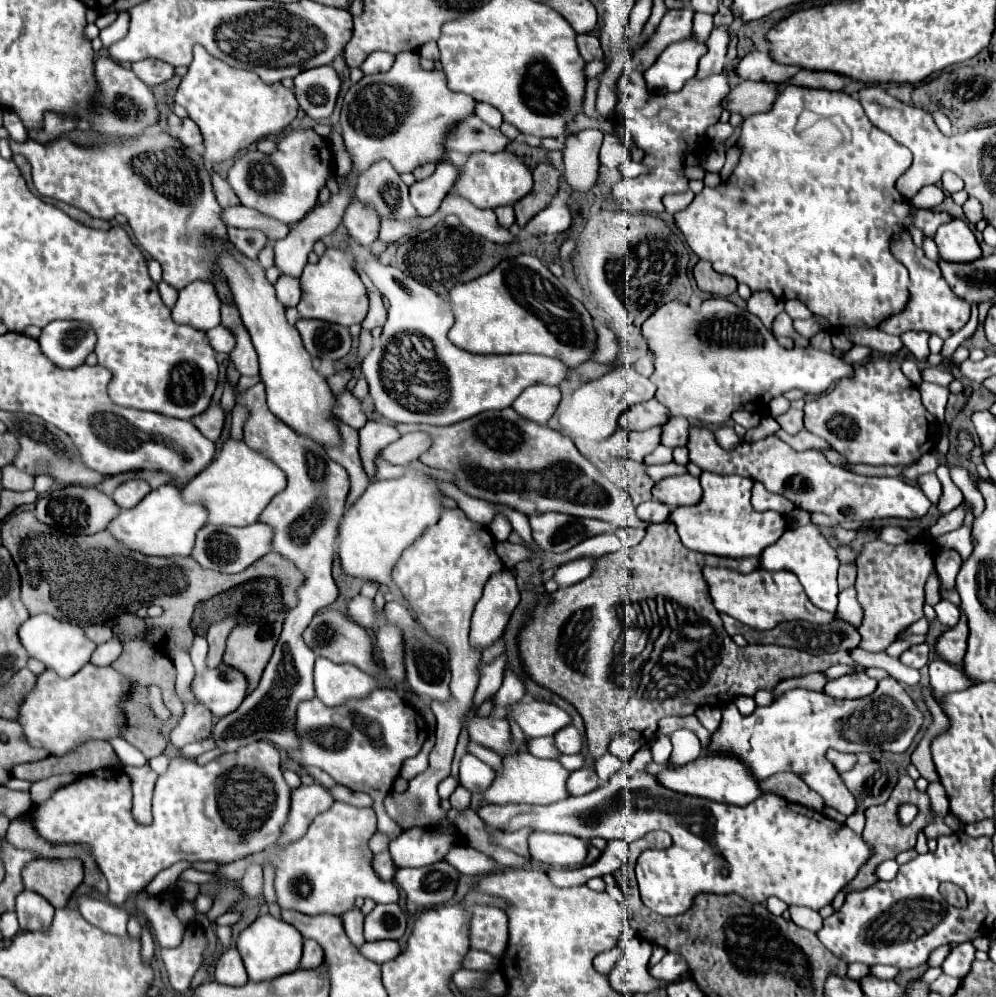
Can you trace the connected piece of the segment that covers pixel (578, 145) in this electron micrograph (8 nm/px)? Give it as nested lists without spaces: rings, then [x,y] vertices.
[[[596,128],[582,130],[566,138],[562,156],[564,156],[564,174],[572,188],[590,190],[598,176],[598,152],[602,144],[602,132]]]

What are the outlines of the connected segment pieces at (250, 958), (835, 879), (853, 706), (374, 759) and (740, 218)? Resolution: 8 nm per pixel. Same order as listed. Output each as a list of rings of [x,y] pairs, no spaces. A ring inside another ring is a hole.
[[[258,916],[248,928],[240,932],[236,938],[236,948],[242,956],[250,980],[270,980],[272,976],[282,976],[298,968],[302,958],[302,934],[298,934],[294,926],[288,926],[286,922],[280,922],[272,916]]]
[[[642,748],[604,786],[584,796],[576,796],[576,798],[570,796],[566,800],[560,800],[560,806],[524,806],[524,804],[490,806],[486,804],[478,810],[478,816],[490,828],[504,830],[504,832],[530,828],[536,832],[570,834],[584,840],[600,836],[604,840],[620,838],[624,842],[634,842],[642,838],[646,832],[666,830],[672,836],[672,846],[668,850],[642,852],[636,862],[636,878],[638,878],[642,902],[650,910],[662,916],[684,914],[690,908],[692,898],[700,892],[738,894],[752,904],[764,904],[770,896],[776,896],[788,906],[806,906],[812,910],[820,910],[834,900],[840,888],[844,888],[852,878],[856,878],[860,868],[874,854],[872,846],[864,842],[862,836],[854,834],[846,824],[838,826],[838,822],[822,816],[822,812],[816,812],[812,808],[808,810],[806,806],[798,806],[774,794],[764,794],[746,806],[718,804],[706,798],[678,794],[662,788],[654,780],[654,776],[644,774],[644,764],[648,762],[652,762],[652,754],[650,750]]]
[[[886,676],[878,682],[878,688],[864,698],[858,700],[836,700],[826,696],[824,692],[812,692],[812,690],[788,690],[782,696],[778,696],[770,706],[756,708],[750,716],[742,716],[734,702],[730,702],[722,708],[722,722],[718,730],[712,734],[712,746],[704,750],[704,754],[740,754],[744,762],[748,762],[748,770],[756,774],[756,778],[766,780],[768,776],[776,772],[792,772],[800,776],[810,790],[818,792],[824,798],[824,804],[830,808],[840,810],[842,814],[850,816],[856,810],[856,800],[848,792],[845,784],[837,771],[831,771],[831,763],[826,759],[828,748],[838,752],[904,752],[918,728],[922,726],[922,714],[916,710],[912,698],[902,690],[902,686]]]
[[[380,688],[368,698],[344,702],[344,706],[330,708],[318,698],[300,702],[296,708],[294,730],[300,746],[296,750],[286,750],[288,758],[300,766],[322,768],[338,784],[372,796],[374,808],[380,810],[378,830],[390,838],[396,838],[402,828],[386,816],[382,810],[382,800],[390,792],[402,762],[410,756],[416,756],[428,736],[428,726],[420,714],[410,708],[396,690]]]
[[[786,86],[780,96],[776,98],[776,102],[772,104],[772,110],[768,112],[758,112],[752,114],[744,120],[744,128],[740,130],[740,138],[738,138],[738,148],[740,148],[740,162],[736,164],[736,168],[732,170],[732,176],[726,182],[720,182],[714,188],[704,186],[704,190],[700,194],[694,196],[692,204],[682,210],[680,214],[674,214],[674,222],[678,226],[678,230],[684,234],[686,244],[690,246],[690,250],[706,262],[712,262],[712,268],[718,274],[728,274],[732,278],[736,278],[738,284],[746,284],[750,286],[752,292],[756,290],[770,290],[774,298],[782,298],[782,300],[798,300],[802,304],[806,304],[806,308],[828,320],[830,324],[830,332],[838,334],[842,328],[848,326],[860,326],[860,328],[880,328],[880,322],[884,322],[884,318],[890,318],[892,314],[900,314],[900,310],[904,310],[904,306],[908,304],[908,272],[904,270],[904,266],[900,266],[900,262],[896,262],[896,258],[892,258],[892,242],[896,236],[910,232],[910,226],[920,228],[922,234],[926,238],[932,238],[932,234],[936,232],[938,226],[942,226],[944,222],[950,220],[950,216],[946,212],[936,212],[930,208],[916,208],[912,206],[912,202],[908,198],[904,198],[898,190],[896,190],[896,180],[908,170],[908,166],[912,164],[912,152],[906,146],[900,146],[894,138],[890,138],[888,134],[884,134],[882,130],[878,130],[864,114],[862,106],[858,100],[850,98],[848,94],[842,92],[830,92],[830,90],[810,90],[810,88],[798,88],[798,86]],[[804,110],[812,110],[812,120],[817,121],[822,116],[831,116],[829,120],[842,133],[844,140],[848,142],[848,146],[814,146],[810,148],[810,140],[802,140],[802,132],[796,130],[796,122],[800,118],[800,114]],[[844,122],[852,132],[852,138],[846,140],[846,132],[844,132]],[[746,180],[752,180],[754,186],[746,186]]]

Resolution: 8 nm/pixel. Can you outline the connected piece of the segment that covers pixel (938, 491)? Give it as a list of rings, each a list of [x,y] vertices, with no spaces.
[[[922,474],[916,478],[916,484],[932,504],[938,504],[938,500],[942,496],[942,484],[936,478],[936,474]]]

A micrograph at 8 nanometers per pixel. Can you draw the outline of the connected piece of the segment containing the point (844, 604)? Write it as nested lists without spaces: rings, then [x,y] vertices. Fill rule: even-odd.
[[[704,566],[702,568],[704,580],[708,582],[708,590],[712,596],[712,602],[718,612],[728,614],[742,624],[754,628],[754,630],[772,630],[780,622],[790,620],[808,620],[812,624],[828,624],[834,620],[848,622],[850,626],[860,628],[862,622],[862,606],[856,600],[856,590],[848,588],[842,590],[838,596],[838,610],[836,612],[824,612],[818,610],[806,596],[804,590],[800,590],[800,582],[796,582],[794,574],[788,574],[784,570],[770,572],[770,570],[754,570],[750,574],[740,574],[730,568],[716,568],[716,566]]]

